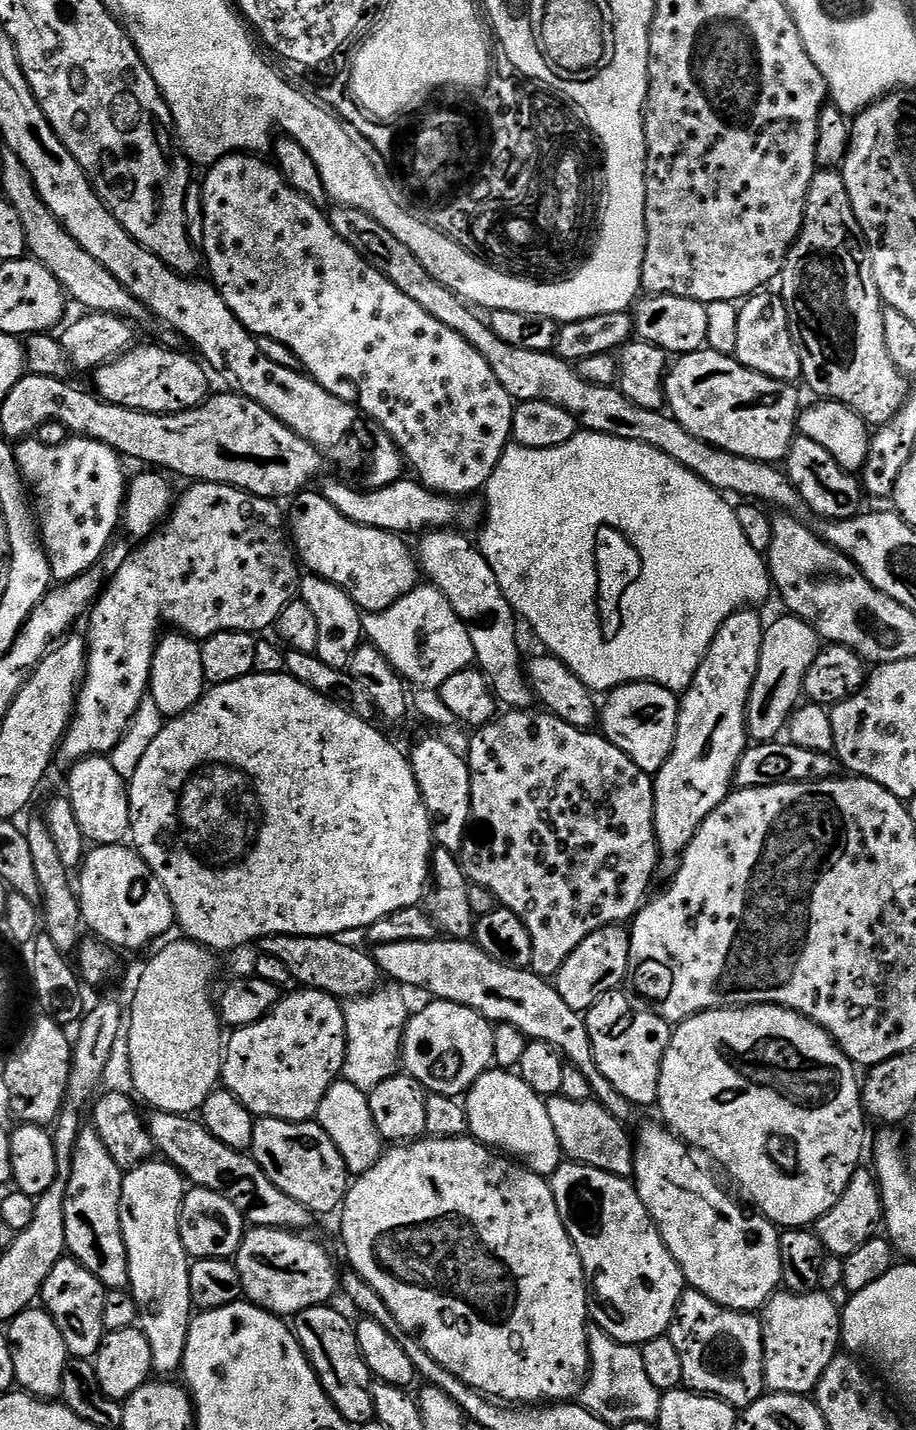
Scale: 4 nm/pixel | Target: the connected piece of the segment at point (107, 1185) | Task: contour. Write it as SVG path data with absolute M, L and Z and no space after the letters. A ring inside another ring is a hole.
M84 1126L78 1134L77 1144L73 1150L72 1169L69 1184L66 1186L65 1196L65 1242L71 1259L79 1262L98 1282L102 1282L105 1289L124 1290L128 1288L128 1251L124 1245L122 1222L120 1221L120 1199L122 1198L122 1182L124 1172L110 1158L110 1150L102 1142L95 1128Z

